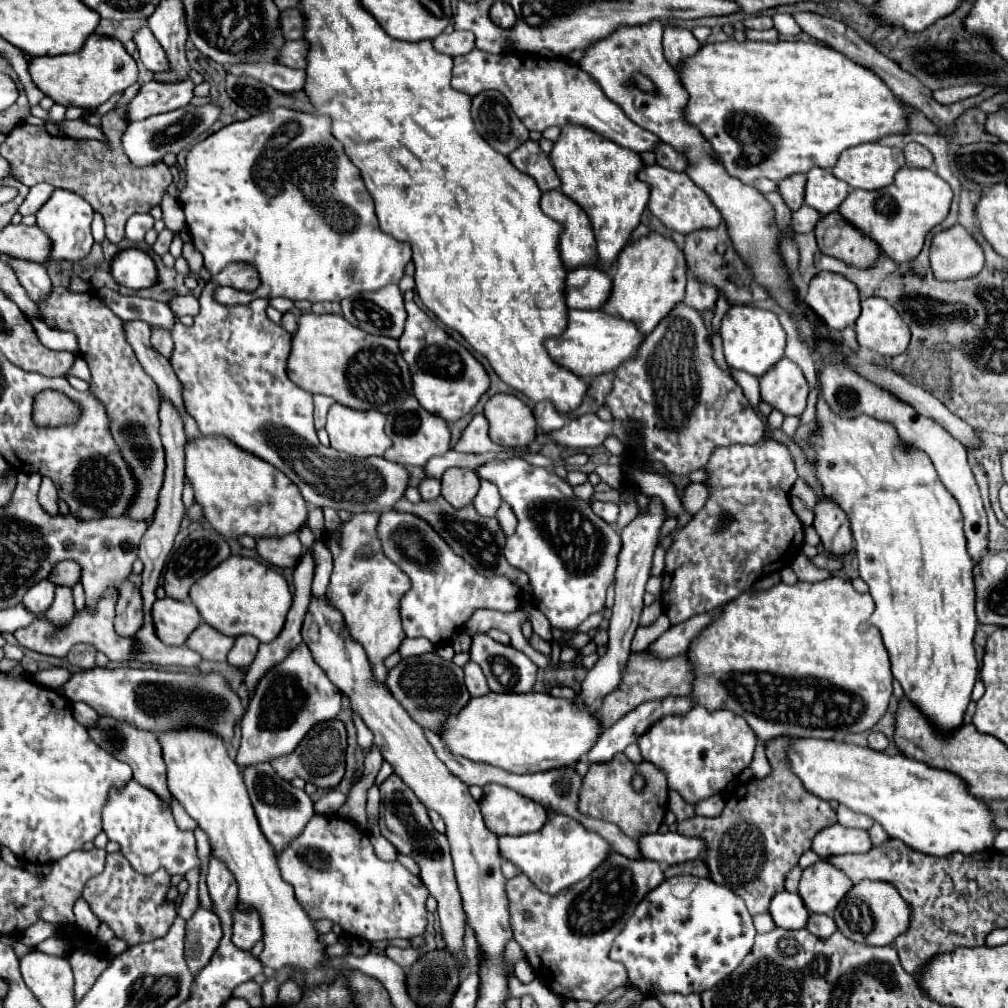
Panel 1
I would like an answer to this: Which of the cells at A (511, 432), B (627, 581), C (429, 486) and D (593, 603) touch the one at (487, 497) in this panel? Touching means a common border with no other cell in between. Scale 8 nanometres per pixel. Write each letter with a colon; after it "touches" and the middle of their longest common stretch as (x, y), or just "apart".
A: apart
B: apart
C: apart
D: touches (495, 486)

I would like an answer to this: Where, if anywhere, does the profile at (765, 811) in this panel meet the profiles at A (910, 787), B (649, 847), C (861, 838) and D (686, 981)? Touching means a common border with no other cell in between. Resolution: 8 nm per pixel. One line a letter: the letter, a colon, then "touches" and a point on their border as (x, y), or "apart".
A: touches (800, 778)
B: touches (696, 835)
C: touches (819, 831)
D: touches (735, 894)

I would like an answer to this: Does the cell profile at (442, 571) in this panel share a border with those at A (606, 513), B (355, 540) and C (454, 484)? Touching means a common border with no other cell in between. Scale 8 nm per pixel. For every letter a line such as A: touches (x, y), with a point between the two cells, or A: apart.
A: apart
B: touches (396, 567)
C: apart

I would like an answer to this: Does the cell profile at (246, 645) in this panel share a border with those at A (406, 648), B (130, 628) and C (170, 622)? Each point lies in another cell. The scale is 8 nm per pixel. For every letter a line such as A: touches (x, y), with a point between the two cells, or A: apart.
A: apart
B: apart
C: apart

